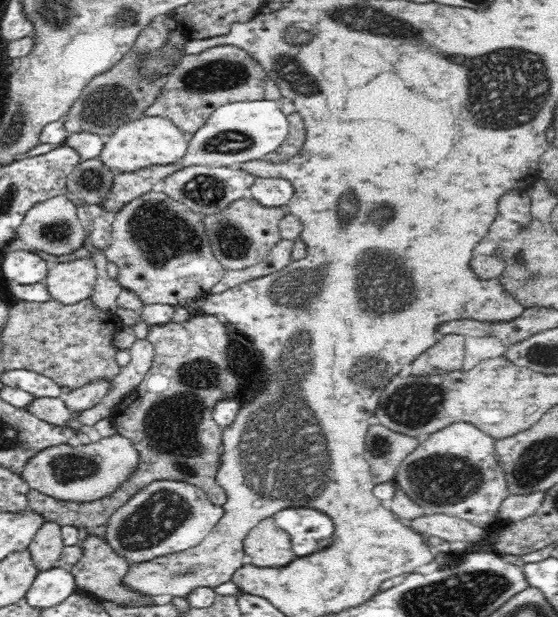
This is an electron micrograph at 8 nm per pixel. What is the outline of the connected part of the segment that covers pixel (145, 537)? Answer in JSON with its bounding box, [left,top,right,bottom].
[106,481,225,563]

